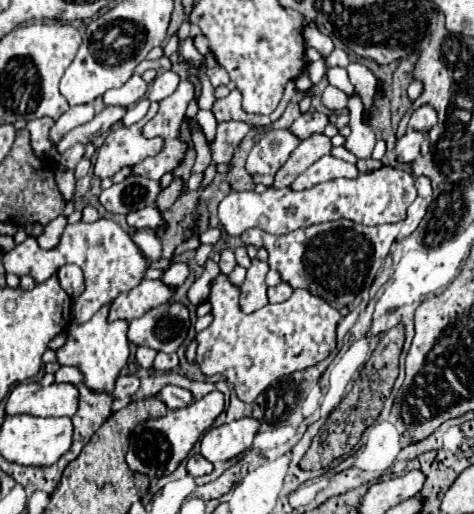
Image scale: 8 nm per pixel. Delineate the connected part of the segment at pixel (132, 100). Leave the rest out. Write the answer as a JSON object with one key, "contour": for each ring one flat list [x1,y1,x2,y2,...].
{"contour":[[132,76,124,86,116,88,116,90,108,90,102,100,106,106,122,106,128,108,132,104,136,104,138,100,144,98,148,84,142,80,142,76]]}

